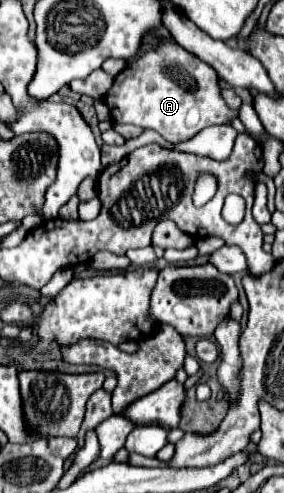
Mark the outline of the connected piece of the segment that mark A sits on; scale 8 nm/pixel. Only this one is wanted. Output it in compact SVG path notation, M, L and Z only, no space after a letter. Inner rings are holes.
M160 42L152 50L128 62L128 66L114 78L114 86L106 92L104 102L110 108L112 120L156 130L164 140L178 144L192 138L206 126L228 124L236 110L230 110L220 98L218 74L198 56L186 52L178 44ZM174 72L184 72L196 80L196 88L184 88L174 80Z

